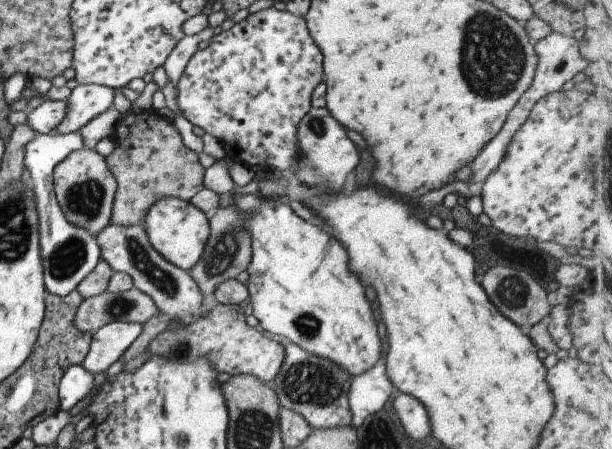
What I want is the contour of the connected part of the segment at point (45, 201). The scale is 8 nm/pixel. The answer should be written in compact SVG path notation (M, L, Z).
M37 133L37 136L25 144L23 148L23 164L29 174L29 180L33 186L33 198L35 198L35 214L37 214L37 234L39 234L39 258L43 268L43 284L47 293L55 296L65 296L76 288L77 284L95 268L99 262L99 248L95 244L93 234L71 226L55 200L53 192L53 168L59 164L71 152L81 150L83 140L80 133L69 134Z

